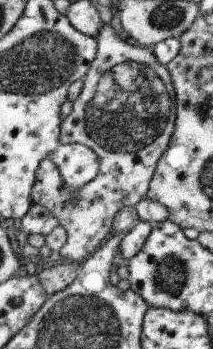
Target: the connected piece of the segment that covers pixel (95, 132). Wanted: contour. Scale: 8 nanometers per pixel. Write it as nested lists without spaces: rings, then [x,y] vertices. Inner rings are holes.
[[[103,24],[97,38],[98,57],[90,64],[80,95],[74,100],[73,112],[62,121],[60,139],[61,144],[80,143],[95,150],[101,162],[99,174],[83,186],[77,196],[71,196],[71,192],[64,187],[65,182],[57,164],[53,158],[47,157],[39,167],[32,194],[33,202],[48,208],[59,220],[59,225],[67,230],[68,240],[59,253],[73,263],[88,259],[103,246],[103,240],[111,236],[113,220],[121,208],[138,205],[147,197],[162,154],[169,148],[174,136],[178,116],[177,93],[171,71],[159,62],[150,47],[132,46],[128,40],[117,36],[110,24]]]

